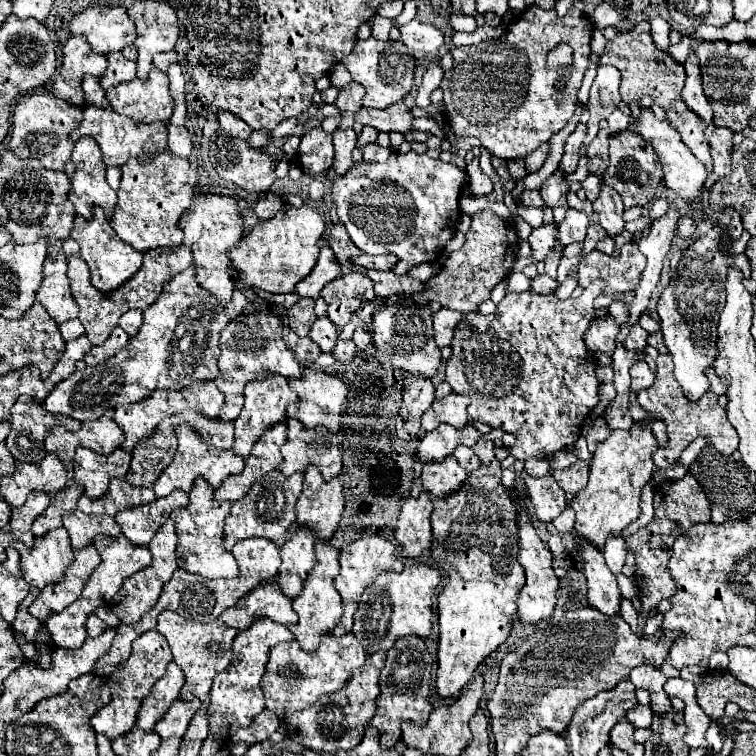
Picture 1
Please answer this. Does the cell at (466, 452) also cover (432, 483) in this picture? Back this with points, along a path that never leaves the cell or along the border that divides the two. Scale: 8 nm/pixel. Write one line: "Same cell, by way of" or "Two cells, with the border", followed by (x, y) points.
Two cells, with the border (453, 455), (456, 458), (456, 461), (458, 461), (458, 463), (467, 472), (472, 473)

